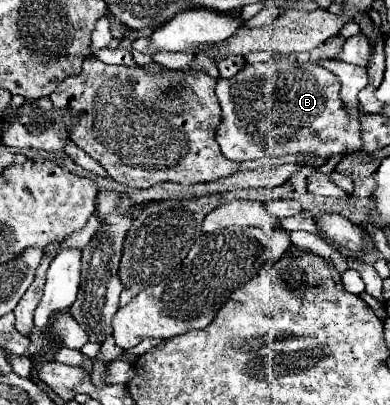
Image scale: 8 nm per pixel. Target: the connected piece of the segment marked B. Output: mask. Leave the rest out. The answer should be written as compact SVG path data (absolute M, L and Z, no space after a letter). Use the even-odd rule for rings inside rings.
M276 59L276 61L266 61L266 63L254 63L254 65L244 65L238 75L234 75L232 79L218 79L218 85L216 85L216 95L218 95L218 101L220 101L220 107L222 107L222 123L218 125L216 129L216 141L222 149L222 153L226 155L226 159L232 159L232 161L254 161L254 159L262 159L262 157L282 157L282 155L298 155L298 153L318 153L318 157L332 157L332 155L338 155L338 153L354 153L354 151L360 151L362 149L362 141L360 141L360 117L362 117L362 111L358 117L352 117L348 115L344 109L342 109L342 103L340 103L340 83L336 79L334 73L330 73L328 69L320 67L320 65L310 65L310 63L304 63L300 67L300 63L296 61L286 61L286 59Z

